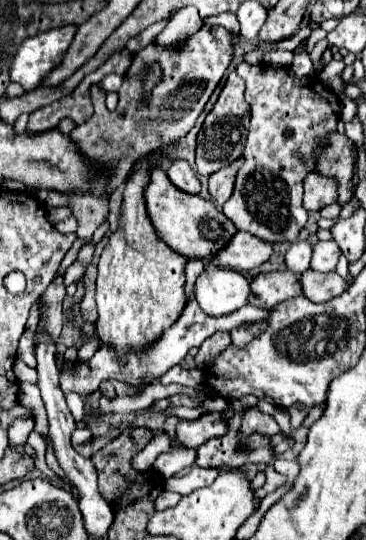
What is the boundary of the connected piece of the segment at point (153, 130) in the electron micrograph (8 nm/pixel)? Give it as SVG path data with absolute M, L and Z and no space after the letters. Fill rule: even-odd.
M204 25L196 35L192 35L178 47L162 49L150 43L140 53L136 53L132 67L124 75L120 101L114 111L106 109L106 93L100 89L100 85L92 85L90 97L94 103L94 115L84 125L76 125L70 137L80 145L82 153L86 153L92 163L108 167L112 171L114 179L112 185L108 185L108 195L116 191L116 187L126 179L132 165L142 155L148 155L160 145L178 141L192 129L212 91L220 83L232 59L232 53L234 47L230 41L230 31L220 25ZM152 65L160 65L162 77L152 87L150 99L146 101L144 81Z

